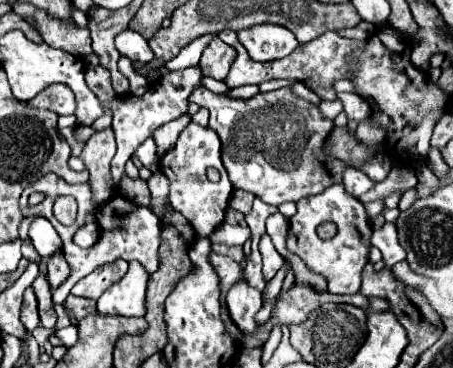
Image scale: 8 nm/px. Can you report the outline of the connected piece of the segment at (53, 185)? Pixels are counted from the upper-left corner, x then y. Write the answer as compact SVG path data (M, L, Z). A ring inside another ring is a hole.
M55 173L43 175L37 183L29 185L29 187L23 191L23 195L21 195L21 209L23 209L23 213L25 213L25 215L33 215L33 213L35 213L35 215L41 215L41 217L49 219L49 221L53 223L53 227L57 229L59 237L63 239L63 255L65 255L65 259L67 259L67 263L69 263L69 267L71 267L71 275L67 277L67 283L63 283L59 289L53 291L53 299L55 299L55 303L57 304L65 303L71 287L73 287L79 279L83 279L87 273L91 273L95 267L99 267L99 265L107 265L107 263L113 263L113 261L117 261L117 259L125 259L125 261L137 259L149 273L153 273L155 269L159 269L161 221L159 221L147 207L141 207L141 205L137 205L137 203L133 203L133 201L129 201L129 199L125 199L125 197L113 197L113 199L107 201L107 203L93 205L93 203L91 203L91 195L93 195L93 193L91 193L89 183L69 185L65 179L57 177ZM31 191L41 191L41 193L45 193L45 201L39 203L39 205L35 205L35 207L27 207L27 197L29 197ZM63 193L69 193L69 195L75 197L77 203L79 203L77 221L75 221L73 225L69 225L69 227L61 225L61 223L55 219L55 215L53 215L53 203L55 203L55 199L61 197ZM87 213L93 213L93 215L95 215L95 219L97 219L97 223L99 223L99 227L101 227L101 237L97 239L97 243L95 243L93 247L81 249L81 247L77 247L71 239L73 239L73 235L77 233L77 229L85 223L85 215L87 215Z

